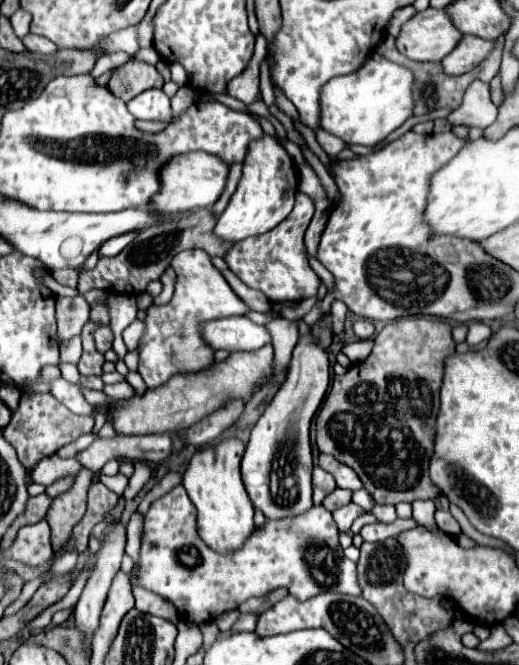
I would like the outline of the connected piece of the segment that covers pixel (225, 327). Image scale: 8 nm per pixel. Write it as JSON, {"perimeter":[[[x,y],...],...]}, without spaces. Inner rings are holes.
{"perimeter":[[[227,317],[221,321],[209,321],[205,329],[205,341],[213,349],[233,351],[253,351],[271,343],[271,335],[263,325],[251,323],[247,317]]]}

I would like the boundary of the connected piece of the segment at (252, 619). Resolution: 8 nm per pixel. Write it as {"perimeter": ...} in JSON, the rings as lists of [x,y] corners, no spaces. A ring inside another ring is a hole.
{"perimeter":[[[245,613],[237,619],[237,623],[233,625],[233,629],[229,633],[235,633],[235,631],[255,631],[255,625],[257,625],[257,613]]]}

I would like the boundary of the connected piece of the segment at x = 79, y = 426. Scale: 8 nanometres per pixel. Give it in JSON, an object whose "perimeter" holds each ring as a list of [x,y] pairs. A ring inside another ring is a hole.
{"perimeter":[[[23,393],[19,409],[15,411],[11,423],[3,429],[3,437],[15,447],[21,465],[31,469],[41,457],[57,453],[57,449],[89,433],[91,429],[93,421],[61,421],[61,407],[55,407],[53,399],[41,399],[39,393]]]}

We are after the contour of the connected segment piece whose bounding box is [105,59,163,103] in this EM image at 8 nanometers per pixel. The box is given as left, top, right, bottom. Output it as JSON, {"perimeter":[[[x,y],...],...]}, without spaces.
{"perimeter":[[[129,59],[127,63],[113,69],[113,75],[105,87],[115,97],[119,97],[127,103],[149,87],[163,87],[163,77],[159,75],[159,71],[153,65]]]}

